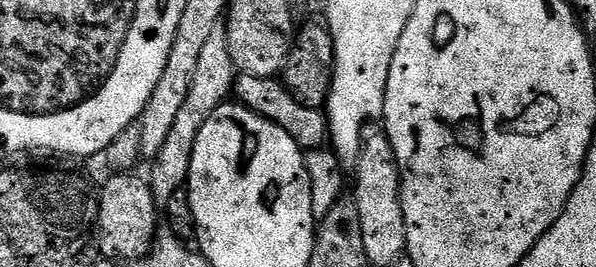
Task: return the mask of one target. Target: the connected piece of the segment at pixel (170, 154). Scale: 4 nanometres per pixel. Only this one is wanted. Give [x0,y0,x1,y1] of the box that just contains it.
[149,23,236,203]

